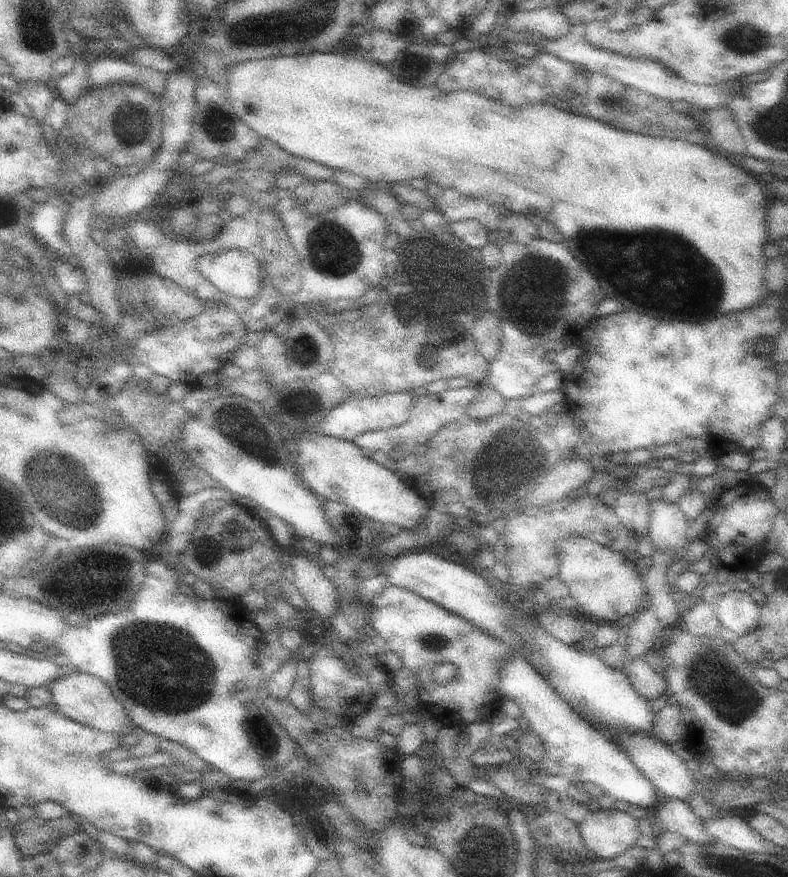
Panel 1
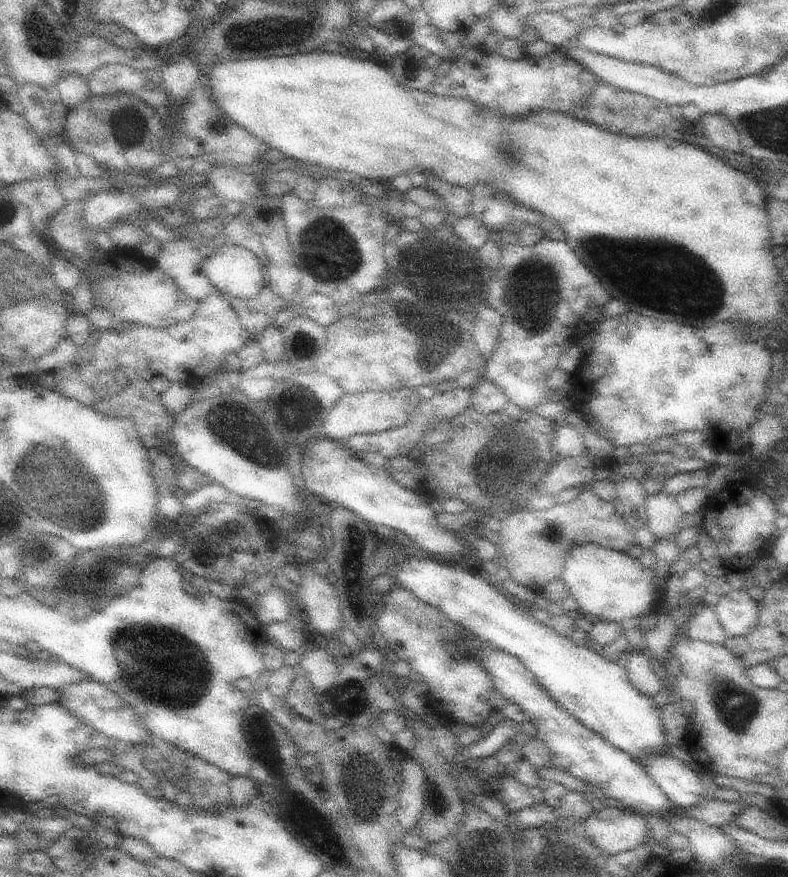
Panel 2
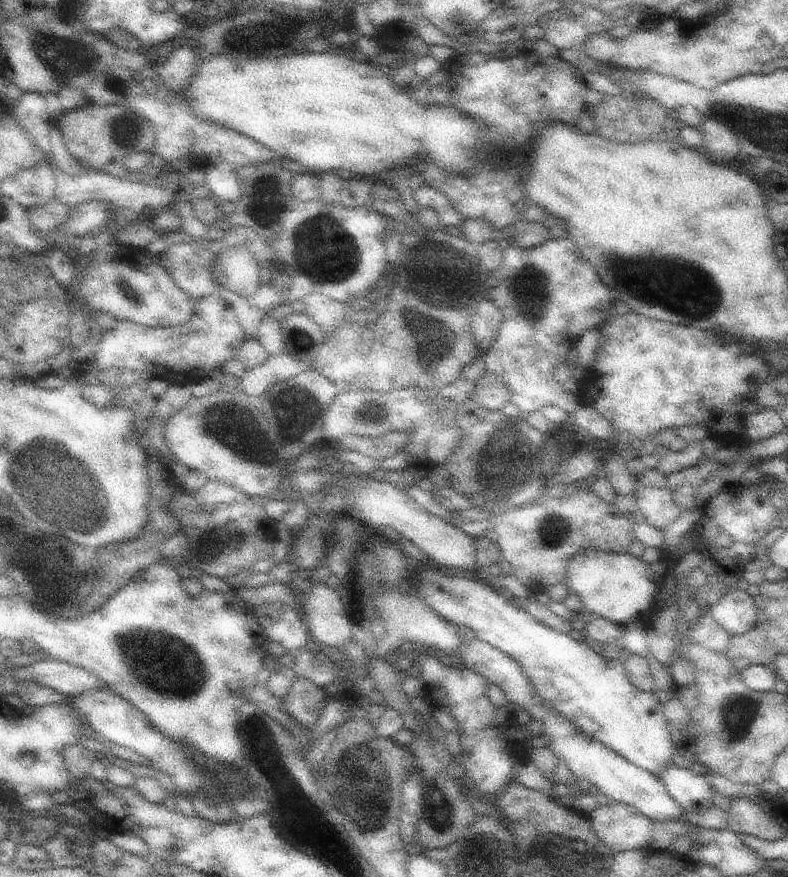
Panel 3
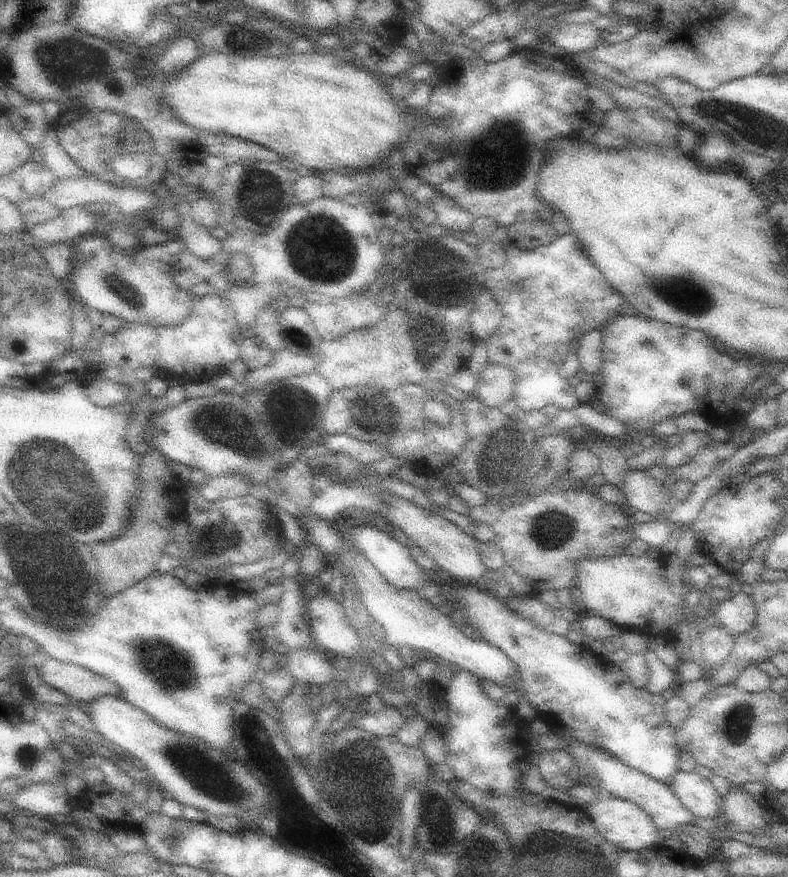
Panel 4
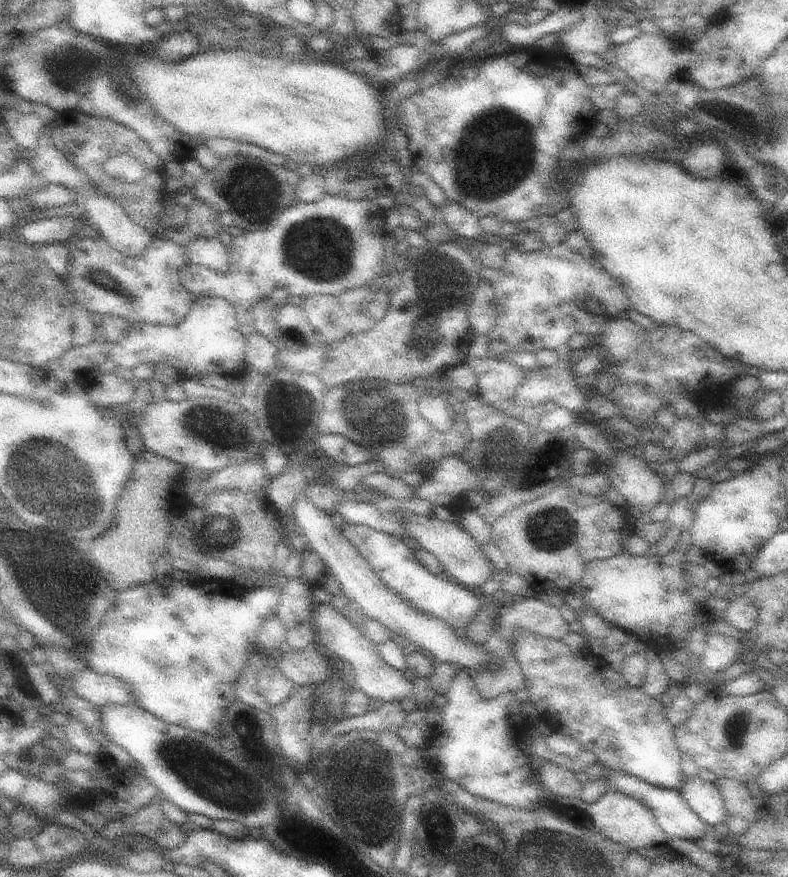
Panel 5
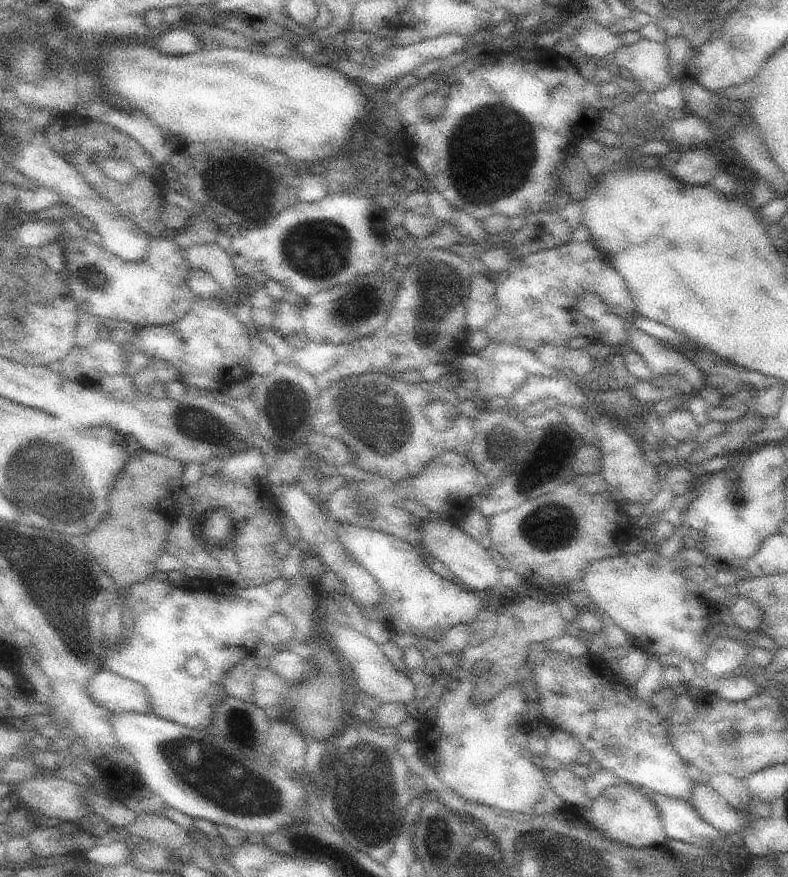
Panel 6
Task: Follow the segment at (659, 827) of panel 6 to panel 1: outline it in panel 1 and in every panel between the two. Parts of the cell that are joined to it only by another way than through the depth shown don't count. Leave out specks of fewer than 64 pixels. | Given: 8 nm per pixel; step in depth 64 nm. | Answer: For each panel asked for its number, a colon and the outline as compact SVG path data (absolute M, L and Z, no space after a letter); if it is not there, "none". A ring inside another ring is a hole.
1: M619 810L591 812L579 826L579 834L587 852L597 860L613 860L635 846L639 820Z
2: M605 806L601 810L593 810L585 820L585 834L601 852L607 856L617 856L647 842L649 830L645 826L647 818L623 812L623 806L621 810Z
3: M611 802L587 812L595 836L615 854L647 848L651 842L649 818L633 806Z
4: M603 794L601 798L597 798L587 810L587 816L593 820L597 832L615 848L621 848L623 852L637 852L639 848L657 848L661 842L659 836L659 828L653 824L653 820L647 816L647 812L643 812L637 804L627 802L627 800L619 800L615 796L607 796Z
5: M607 788L605 794L599 800L595 800L593 804L587 804L585 812L587 812L589 820L595 824L595 828L605 838L609 838L615 844L627 846L631 852L637 852L639 848L663 846L669 840L669 836L657 826L657 820L653 816L653 812L641 800L625 796L625 794L617 792L615 788Z

